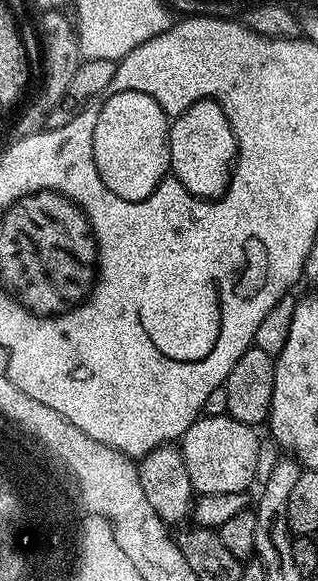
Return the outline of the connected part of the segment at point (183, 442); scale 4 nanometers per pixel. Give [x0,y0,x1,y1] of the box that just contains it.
[180,414,259,495]

